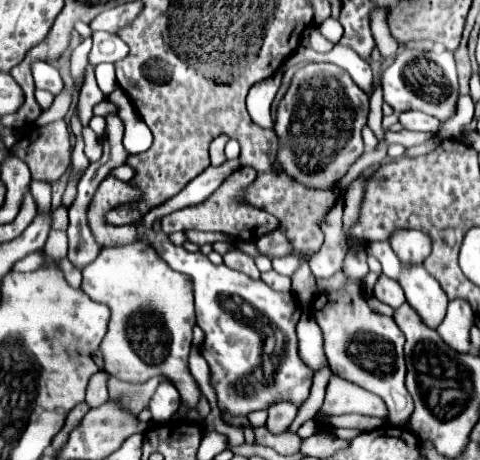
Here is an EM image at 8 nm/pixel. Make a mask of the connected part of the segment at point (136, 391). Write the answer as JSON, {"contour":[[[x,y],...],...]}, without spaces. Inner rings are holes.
{"contour":[[[109,373],[109,397],[118,399],[127,411],[138,415],[147,406],[158,385],[166,380],[163,376],[156,376],[145,383],[131,383]]]}

